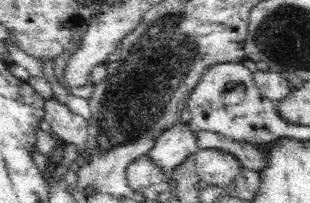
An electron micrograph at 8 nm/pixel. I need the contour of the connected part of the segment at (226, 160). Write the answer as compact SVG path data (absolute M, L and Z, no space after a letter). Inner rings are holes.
M199 149L195 159L197 174L208 186L230 185L243 168L234 155L220 149Z

